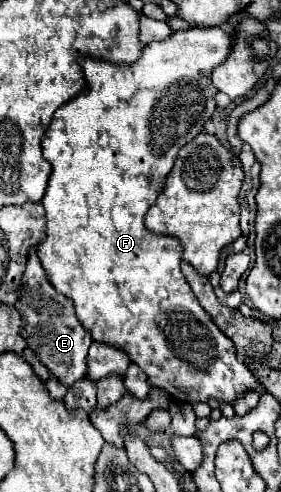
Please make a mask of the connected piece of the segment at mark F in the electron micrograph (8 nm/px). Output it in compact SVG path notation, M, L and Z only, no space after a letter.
M188 28L188 30L178 30L178 32L172 32L170 38L162 40L162 42L150 42L144 46L144 52L142 52L142 58L138 58L138 62L132 62L130 66L126 64L114 64L114 62L106 62L106 60L96 60L96 58L80 58L80 66L82 66L82 72L84 72L84 78L86 78L86 90L80 92L80 96L72 98L70 102L62 104L56 112L54 112L54 118L52 118L52 124L48 126L44 138L42 138L42 154L44 158L52 164L52 174L50 174L50 180L48 180L48 190L42 198L42 204L46 208L46 238L38 244L38 258L48 274L48 280L50 284L60 292L64 294L66 298L70 298L76 306L76 316L78 320L82 322L82 326L86 330L92 332L92 338L96 342L104 342L104 344L110 344L110 346L116 346L124 352L130 354L132 362L136 362L144 374L148 376L148 384L150 386L158 386L162 390L166 390L172 400L176 402L206 402L208 398L216 398L220 402L234 402L238 394L242 394L244 390L248 388L258 388L258 380L254 378L254 374L236 360L236 354L234 354L234 344L230 342L230 338L226 338L218 326L212 322L212 318L202 310L202 306L198 304L198 300L194 298L194 292L190 290L184 274L181 270L182 262L182 244L178 238L174 236L162 236L162 234L154 234L154 232L148 232L146 226L144 226L144 214L146 210L152 206L152 202L158 198L160 190L164 188L164 180L168 176L168 172L172 170L174 166L174 160L176 160L176 154L178 150L188 144L190 140L194 140L202 130L204 130L204 122L212 116L216 104L214 104L214 94L216 94L216 88L210 80L210 74L216 66L220 66L226 56L230 54L230 46L232 46L232 40L230 40L230 34L224 32L222 28Z

